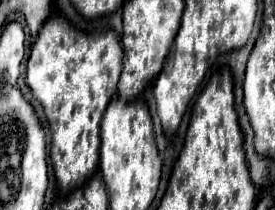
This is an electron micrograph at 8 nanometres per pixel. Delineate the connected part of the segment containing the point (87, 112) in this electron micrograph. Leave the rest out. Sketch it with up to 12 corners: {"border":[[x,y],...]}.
{"border":[[44,22],[26,84],[64,194],[98,170],[122,44]]}

